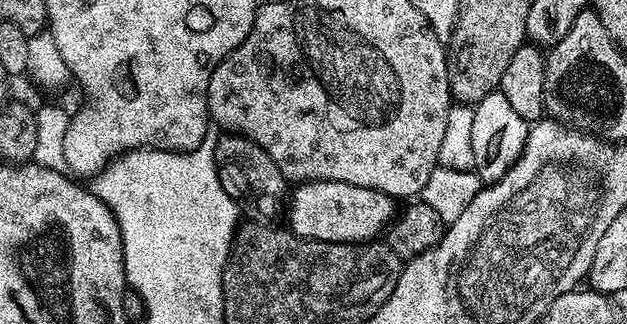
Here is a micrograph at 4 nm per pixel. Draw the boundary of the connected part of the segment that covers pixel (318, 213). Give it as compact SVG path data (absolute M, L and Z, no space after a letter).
M309 179L291 188L286 200L287 230L300 239L317 239L327 243L366 243L391 224L398 211L397 200L391 195L366 189L358 185L346 185L342 181Z

